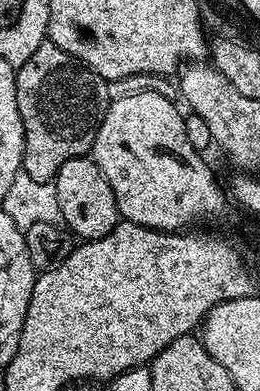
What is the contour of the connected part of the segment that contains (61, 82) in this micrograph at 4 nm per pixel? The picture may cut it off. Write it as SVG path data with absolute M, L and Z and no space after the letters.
M46 41L38 49L34 49L34 57L26 61L16 71L16 96L18 97L18 113L24 126L24 161L22 169L34 181L51 183L55 180L58 169L66 165L66 161L87 156L96 140L96 130L104 120L104 112L110 102L109 84L98 73L79 63L72 55L68 55L58 45Z

